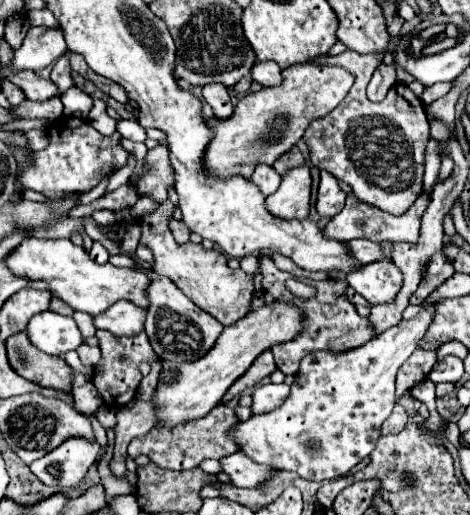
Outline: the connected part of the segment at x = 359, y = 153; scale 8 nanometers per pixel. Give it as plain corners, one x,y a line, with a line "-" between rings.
388,48
374,54
346,50
338,56
318,58
320,64
336,64
350,70
356,76
356,82
344,102
334,108
334,112
306,128
304,140
310,148
310,160
316,168
330,172
338,180
344,180
358,200
372,204
382,212
400,216
422,192
424,148
430,132
426,110
418,96
408,90
408,86
394,84
382,102
368,100
366,86
386,50

